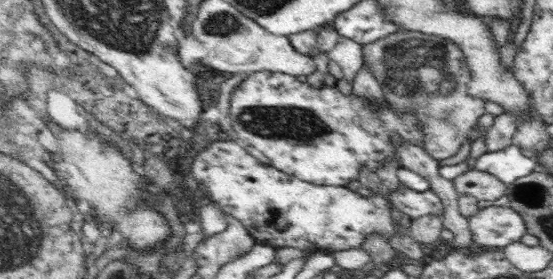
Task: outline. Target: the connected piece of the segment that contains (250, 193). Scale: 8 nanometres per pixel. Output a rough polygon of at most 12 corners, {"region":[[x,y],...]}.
{"region":[[234,140],[193,176],[259,244],[355,250],[393,215],[443,214],[431,188],[365,197],[261,164]]}

